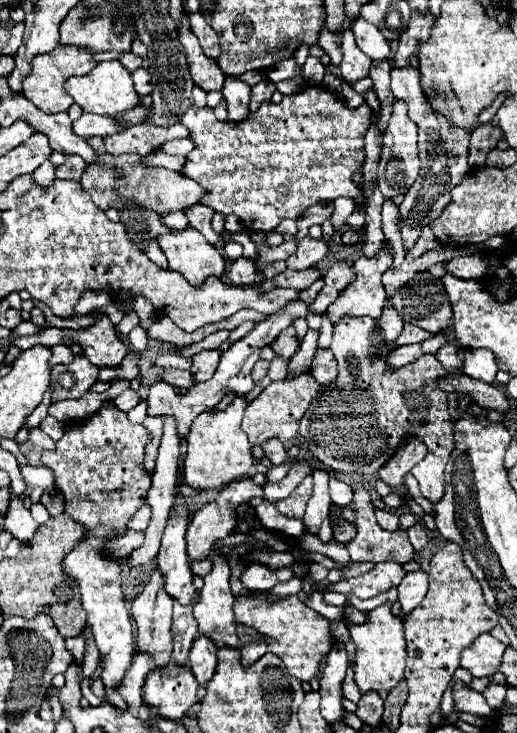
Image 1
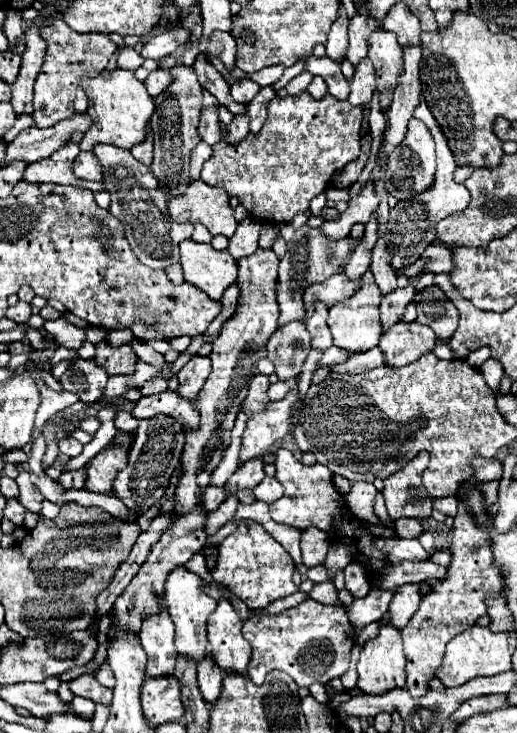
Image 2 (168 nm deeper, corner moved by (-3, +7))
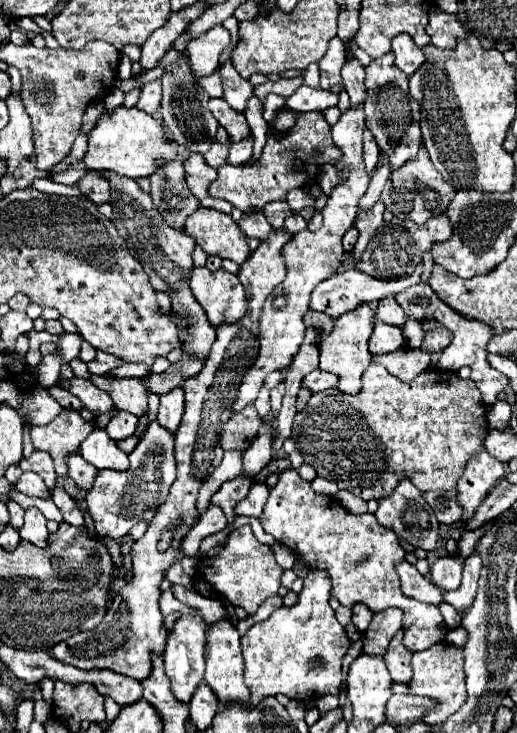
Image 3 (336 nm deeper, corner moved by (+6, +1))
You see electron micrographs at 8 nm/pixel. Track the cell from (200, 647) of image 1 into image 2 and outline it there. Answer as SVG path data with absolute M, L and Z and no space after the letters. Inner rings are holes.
M203 659L197 665L197 677L199 677L199 689L205 703L215 703L221 693L223 685L223 671L213 663L213 659Z

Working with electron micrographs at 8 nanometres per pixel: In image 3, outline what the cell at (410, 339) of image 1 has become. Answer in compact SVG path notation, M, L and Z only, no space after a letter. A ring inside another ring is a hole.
M402 345L398 351L372 355L372 361L384 365L390 375L396 375L402 381L412 381L418 373L428 369L430 353L424 349L412 349L408 345Z

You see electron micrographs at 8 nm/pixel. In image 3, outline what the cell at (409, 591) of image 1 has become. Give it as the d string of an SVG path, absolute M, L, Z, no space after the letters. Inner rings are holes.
M390 607L386 611L374 613L370 627L364 637L364 651L368 655L384 655L390 639L402 627L402 609Z

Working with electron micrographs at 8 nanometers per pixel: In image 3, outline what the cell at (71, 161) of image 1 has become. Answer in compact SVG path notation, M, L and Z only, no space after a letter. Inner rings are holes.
M88 169L84 177L78 181L78 187L84 193L84 197L94 203L104 203L110 199L110 185L104 177L98 175L98 171Z

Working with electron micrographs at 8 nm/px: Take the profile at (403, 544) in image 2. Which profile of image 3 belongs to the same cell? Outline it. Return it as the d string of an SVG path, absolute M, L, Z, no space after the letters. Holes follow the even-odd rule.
M406 559L396 565L396 573L400 575L402 593L406 597L426 601L426 603L434 603L434 605L444 601L442 591L438 591L438 587L434 587L428 579L424 579L424 575L420 575L418 569L412 563L408 563Z

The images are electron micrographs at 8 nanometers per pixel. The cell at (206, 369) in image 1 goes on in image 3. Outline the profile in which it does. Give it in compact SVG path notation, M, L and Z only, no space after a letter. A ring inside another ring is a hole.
M180 385L176 389L170 389L166 395L162 395L158 423L162 423L162 427L170 427L170 431L176 431L182 419L182 411L184 411L184 389Z

